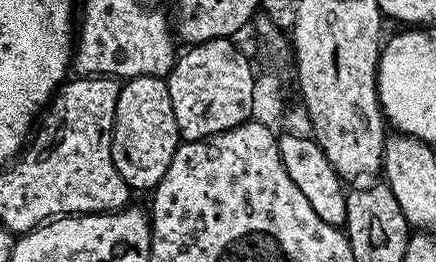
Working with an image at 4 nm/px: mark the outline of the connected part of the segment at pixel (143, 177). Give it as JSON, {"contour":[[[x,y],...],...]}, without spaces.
{"contour":[[[132,77],[124,80],[117,99],[115,126],[111,132],[111,154],[128,189],[154,190],[165,171],[169,171],[169,163],[180,143],[177,119],[173,115],[173,99],[169,99],[166,80],[162,77]]]}

